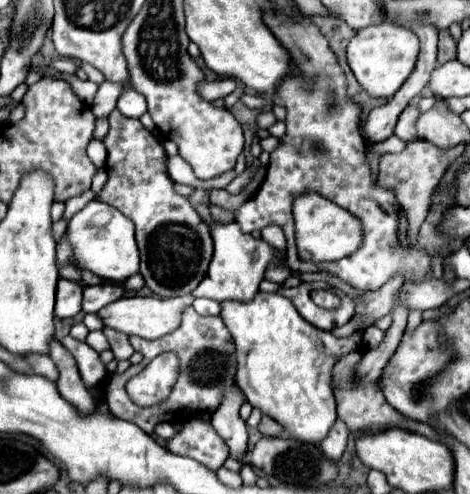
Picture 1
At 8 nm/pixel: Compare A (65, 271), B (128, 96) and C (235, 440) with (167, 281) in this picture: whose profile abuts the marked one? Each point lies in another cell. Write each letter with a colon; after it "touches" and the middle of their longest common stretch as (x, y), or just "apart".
A: apart
B: touches (126, 115)
C: apart

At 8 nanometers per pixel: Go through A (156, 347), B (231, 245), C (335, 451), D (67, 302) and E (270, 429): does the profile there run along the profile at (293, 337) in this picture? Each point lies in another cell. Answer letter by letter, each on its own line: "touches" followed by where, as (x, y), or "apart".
A: touches (234, 346)
B: touches (240, 301)
C: touches (328, 433)
D: apart
E: touches (275, 420)

